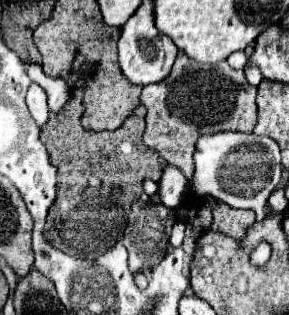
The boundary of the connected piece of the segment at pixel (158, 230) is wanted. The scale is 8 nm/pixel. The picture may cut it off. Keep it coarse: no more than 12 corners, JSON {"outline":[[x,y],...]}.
{"outline":[[134,200],[124,230],[130,270],[166,256],[174,210]]}

